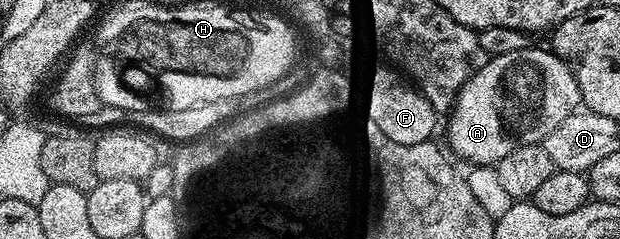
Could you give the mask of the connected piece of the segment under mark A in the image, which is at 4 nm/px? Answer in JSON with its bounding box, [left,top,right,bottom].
[447,45,580,165]

